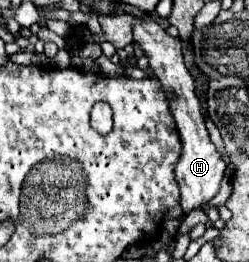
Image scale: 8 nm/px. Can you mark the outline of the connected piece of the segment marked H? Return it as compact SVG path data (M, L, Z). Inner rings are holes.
M135 16L135 22L133 22L133 40L147 56L153 76L161 82L161 88L167 94L169 108L177 124L177 132L181 138L181 156L175 166L175 180L179 184L181 208L185 214L189 214L193 208L207 208L207 202L219 192L219 184L227 164L221 160L213 142L209 140L209 132L201 116L199 100L195 96L195 82L183 64L183 52L181 52L183 42L179 38L169 36L157 22L147 22L143 26L143 18L139 16Z

